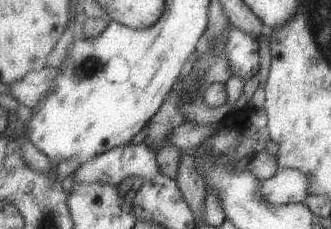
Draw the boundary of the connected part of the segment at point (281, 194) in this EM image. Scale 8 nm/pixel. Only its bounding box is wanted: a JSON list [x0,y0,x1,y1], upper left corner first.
[258,168,308,206]

